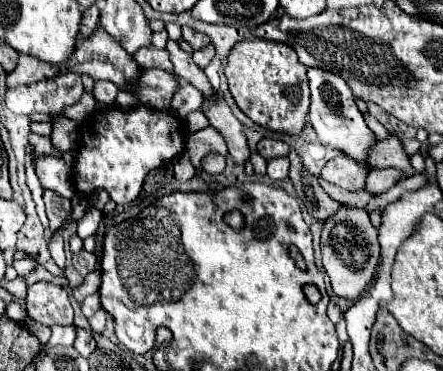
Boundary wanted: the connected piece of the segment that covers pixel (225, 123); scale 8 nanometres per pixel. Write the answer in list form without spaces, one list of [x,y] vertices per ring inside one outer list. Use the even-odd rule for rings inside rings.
[[[221,100],[219,104],[205,104],[203,102],[201,110],[207,114],[211,126],[217,128],[223,134],[223,138],[227,140],[227,148],[229,148],[229,154],[231,154],[233,162],[245,164],[249,160],[249,156],[251,156],[251,150],[247,146],[247,140],[245,140],[245,134],[243,134],[243,126],[231,114],[227,102],[225,100]]]

